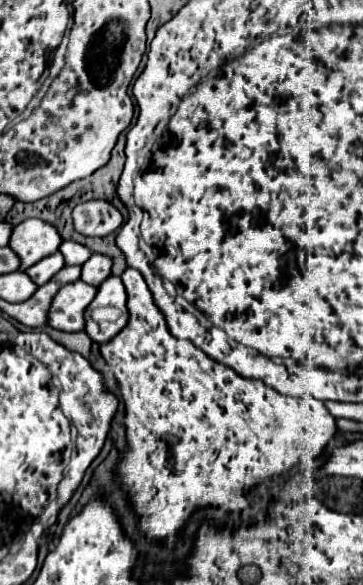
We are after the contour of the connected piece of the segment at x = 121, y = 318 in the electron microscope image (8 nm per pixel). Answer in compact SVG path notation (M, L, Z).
M120 276L106 278L86 310L86 334L96 342L110 342L126 324L126 290Z

